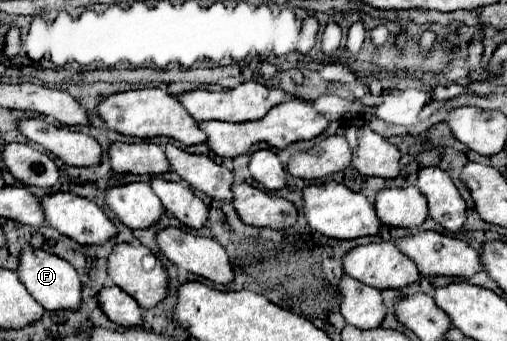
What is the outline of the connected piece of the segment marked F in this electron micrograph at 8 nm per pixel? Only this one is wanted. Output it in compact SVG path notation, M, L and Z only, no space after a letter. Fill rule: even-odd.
M22 249L18 255L18 269L16 269L18 279L24 283L26 291L46 309L46 311L56 311L56 309L76 309L82 301L80 295L80 281L76 269L64 261L58 255L52 255L44 249Z

